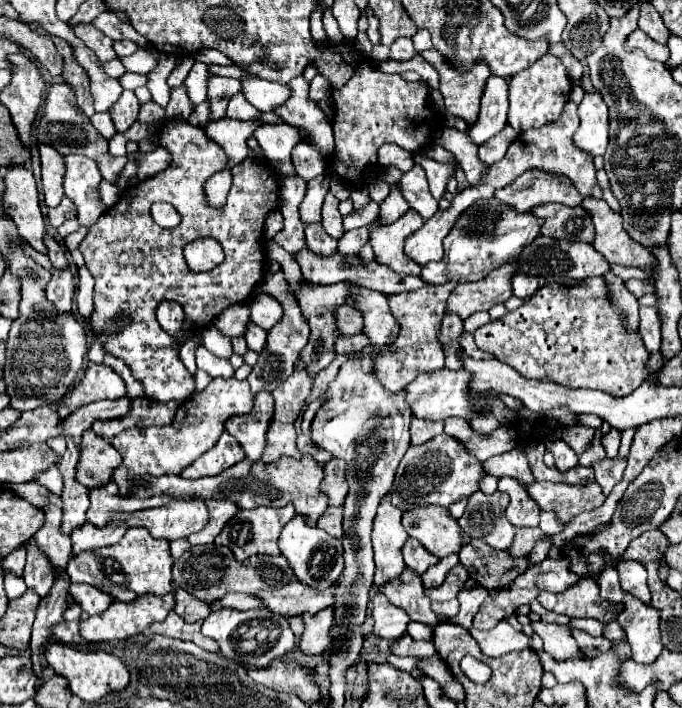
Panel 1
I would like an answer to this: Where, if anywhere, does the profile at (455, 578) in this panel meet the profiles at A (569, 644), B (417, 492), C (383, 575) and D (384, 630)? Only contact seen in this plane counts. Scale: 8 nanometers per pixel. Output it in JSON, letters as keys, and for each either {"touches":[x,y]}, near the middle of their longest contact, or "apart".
{"A":"apart","B":"apart","C":"apart","D":"apart"}

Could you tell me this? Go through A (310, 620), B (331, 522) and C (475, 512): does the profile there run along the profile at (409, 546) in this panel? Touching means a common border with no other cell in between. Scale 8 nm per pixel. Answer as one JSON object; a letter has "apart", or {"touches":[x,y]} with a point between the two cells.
{"A":"apart","B":"apart","C":"apart"}

